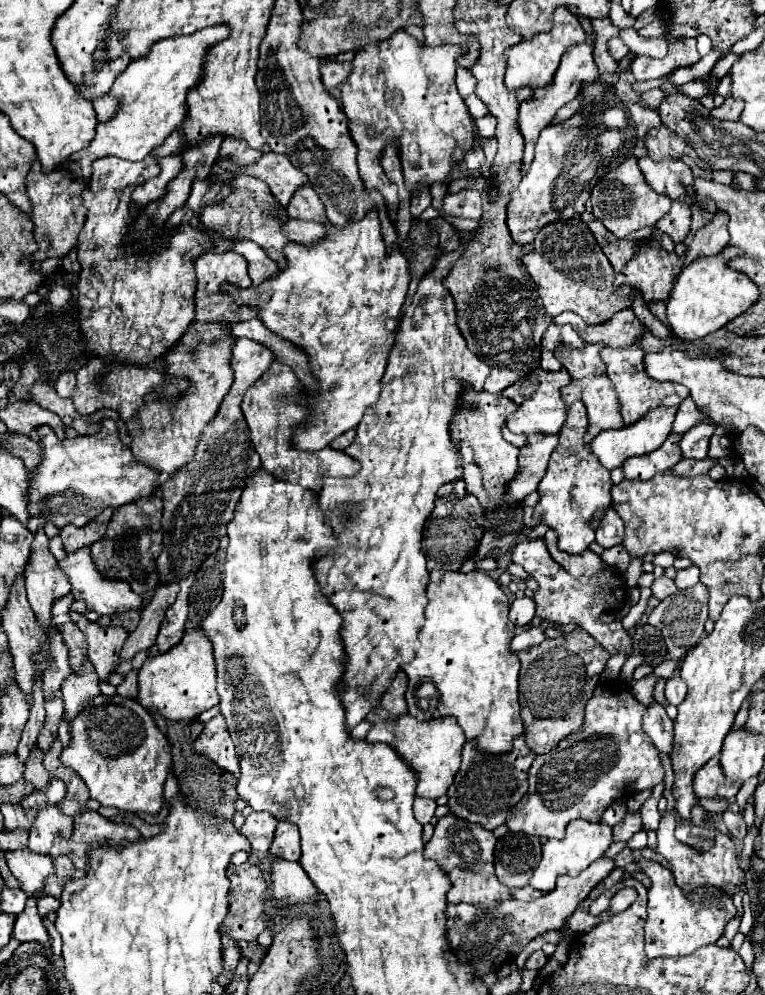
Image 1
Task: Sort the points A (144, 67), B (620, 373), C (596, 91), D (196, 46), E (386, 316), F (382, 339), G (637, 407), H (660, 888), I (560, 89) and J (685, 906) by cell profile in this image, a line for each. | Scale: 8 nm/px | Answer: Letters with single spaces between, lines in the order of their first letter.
A D
B G
C
E F
H J
I

